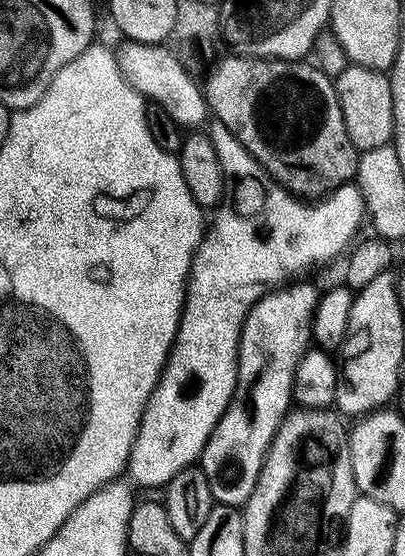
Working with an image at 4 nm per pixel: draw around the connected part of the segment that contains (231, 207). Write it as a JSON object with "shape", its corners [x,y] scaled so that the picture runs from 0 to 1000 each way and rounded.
{"shape":[[[528,218],[516,228],[519,252],[523,261],[533,261],[533,277],[543,282],[543,297],[553,297],[568,338],[563,356],[536,374],[538,388],[521,401],[516,396],[499,437],[479,457],[459,547],[449,552],[449,574],[440,579],[430,621],[410,644],[410,658],[400,662],[400,680],[360,723],[341,784],[331,788],[321,827],[311,833],[309,853],[321,854],[323,865],[341,876],[407,878],[435,851],[491,831],[523,772],[533,772],[543,750],[578,714],[588,683],[588,622],[607,565],[622,549],[649,538],[659,523],[684,523],[689,516],[753,496],[746,495],[753,487],[820,471],[832,459],[852,460],[867,439],[886,428],[894,392],[899,397],[909,387],[901,354],[881,335],[842,336],[825,349],[783,362],[738,358],[733,351],[704,344],[640,297],[632,282],[622,282],[622,275],[612,275],[612,268],[583,254],[583,246],[573,246],[551,221]]]}

